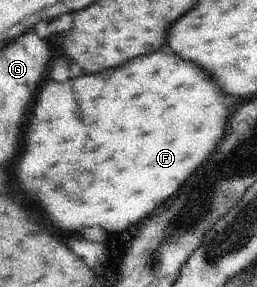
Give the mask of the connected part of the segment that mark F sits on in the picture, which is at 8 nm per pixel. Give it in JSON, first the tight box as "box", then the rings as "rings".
{"box":[18,51,228,233],"rings":[[[160,51],[156,55],[144,55],[120,67],[116,75],[114,71],[106,71],[68,83],[48,81],[40,93],[36,117],[28,131],[18,177],[22,189],[42,205],[46,215],[52,209],[52,221],[64,233],[80,233],[98,225],[112,233],[124,233],[176,197],[184,183],[198,171],[198,165],[204,167],[212,159],[224,139],[228,115],[226,93],[216,79],[204,67],[176,53]]]}

